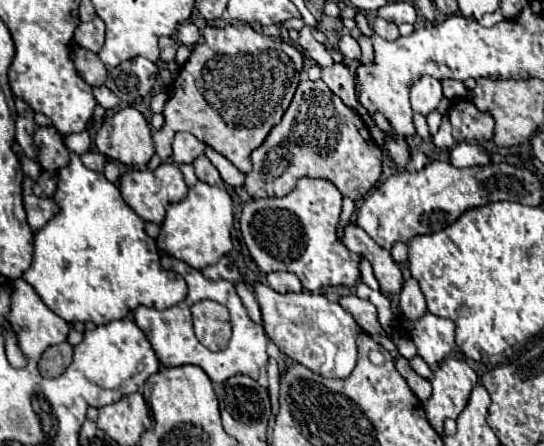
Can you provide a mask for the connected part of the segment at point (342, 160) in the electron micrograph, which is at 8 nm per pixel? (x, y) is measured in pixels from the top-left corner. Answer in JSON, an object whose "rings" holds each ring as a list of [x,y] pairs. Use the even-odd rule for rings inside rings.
{"rings":[[[300,82],[290,108],[286,110],[284,118],[280,124],[276,124],[262,146],[258,146],[252,152],[252,172],[246,174],[246,192],[252,198],[274,198],[274,196],[286,196],[288,192],[294,190],[296,180],[302,176],[312,176],[312,178],[328,178],[336,184],[336,188],[342,192],[342,196],[348,196],[352,200],[358,200],[368,194],[368,190],[374,188],[374,184],[380,180],[382,174],[382,158],[384,152],[382,148],[372,140],[368,126],[362,122],[362,118],[344,106],[344,102],[322,82]]]}

